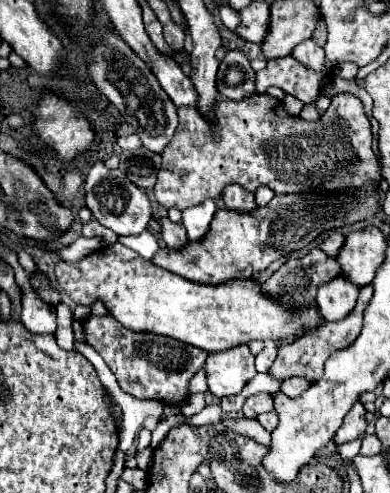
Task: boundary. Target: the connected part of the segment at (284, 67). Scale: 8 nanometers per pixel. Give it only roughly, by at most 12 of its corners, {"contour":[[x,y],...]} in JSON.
{"contour":[[272,58],[256,74],[262,94],[278,86],[304,104],[318,98],[318,72]]}

